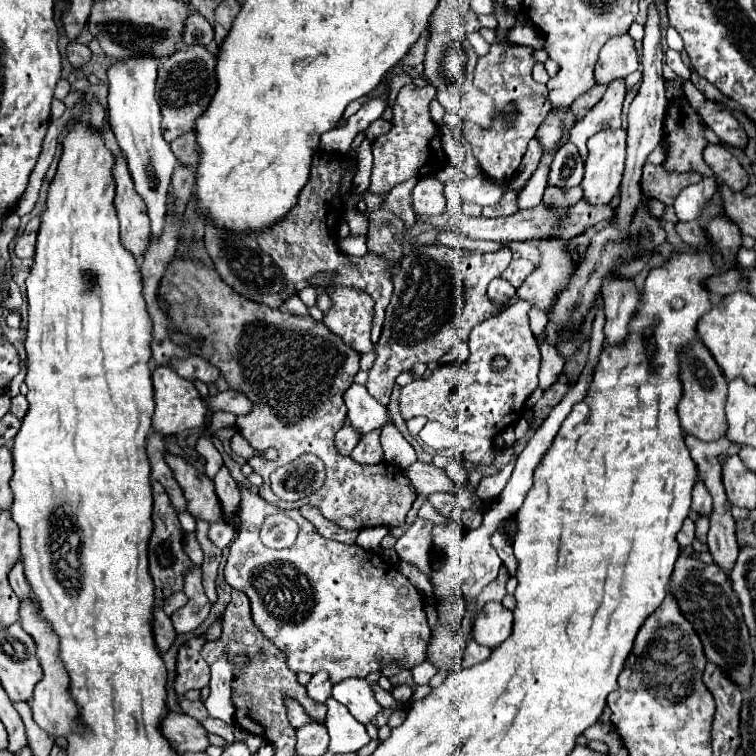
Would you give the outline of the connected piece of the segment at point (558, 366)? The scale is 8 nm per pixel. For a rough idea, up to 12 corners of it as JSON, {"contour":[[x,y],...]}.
{"contour":[[542,344],[540,386],[546,390],[560,376],[564,358]]}

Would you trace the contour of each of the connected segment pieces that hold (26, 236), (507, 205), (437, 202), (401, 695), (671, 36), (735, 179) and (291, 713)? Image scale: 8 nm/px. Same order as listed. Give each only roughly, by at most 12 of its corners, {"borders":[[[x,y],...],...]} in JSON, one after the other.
{"borders":[[[34,216],[14,246],[18,258],[32,258],[40,218]],[[506,188],[498,206],[486,206],[488,216],[506,216],[518,212],[518,192]],[[422,178],[412,190],[414,214],[444,212],[444,188]],[[396,686],[390,694],[396,702],[408,704],[412,688]],[[672,26],[666,30],[666,42],[672,50],[684,50],[682,38]],[[708,144],[704,160],[734,192],[748,186],[748,174],[722,144]],[[286,700],[288,718],[294,728],[312,720],[306,718],[302,706],[294,700]]]}

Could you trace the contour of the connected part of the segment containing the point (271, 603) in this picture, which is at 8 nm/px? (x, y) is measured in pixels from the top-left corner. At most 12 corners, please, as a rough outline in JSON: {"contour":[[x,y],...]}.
{"contour":[[240,484],[224,576],[288,670],[332,684],[426,660],[424,600],[382,556],[266,548]]}

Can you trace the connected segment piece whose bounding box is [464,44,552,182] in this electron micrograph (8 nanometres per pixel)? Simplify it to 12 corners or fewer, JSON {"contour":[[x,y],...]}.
{"contour":[[494,44],[474,70],[496,100],[490,130],[464,126],[480,168],[516,176],[552,110],[528,46]]}

